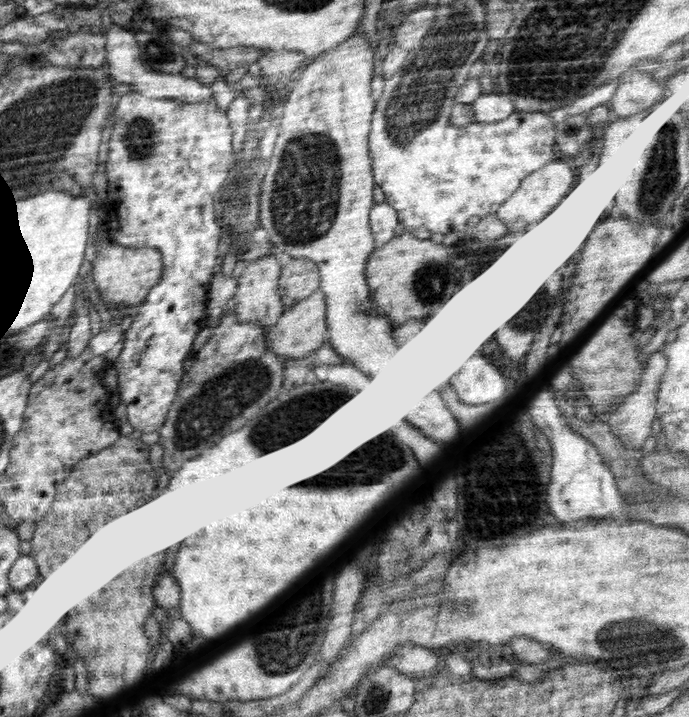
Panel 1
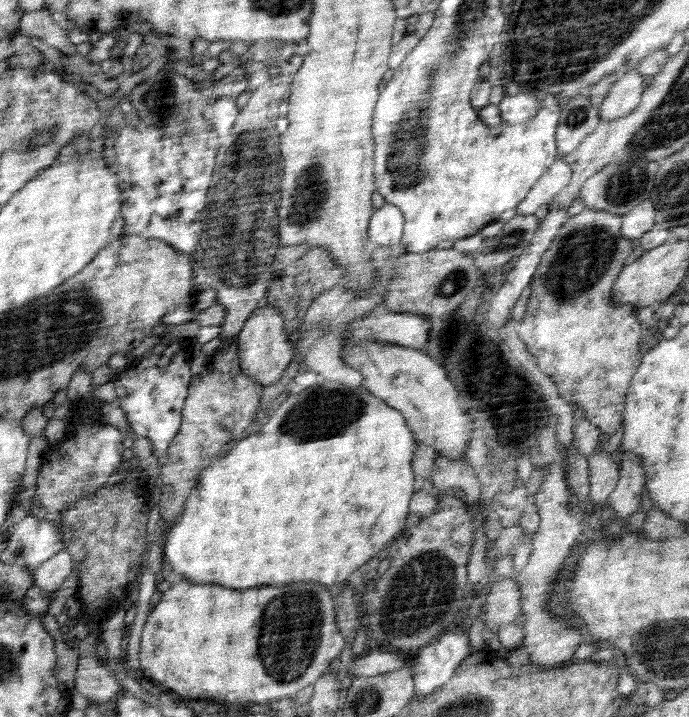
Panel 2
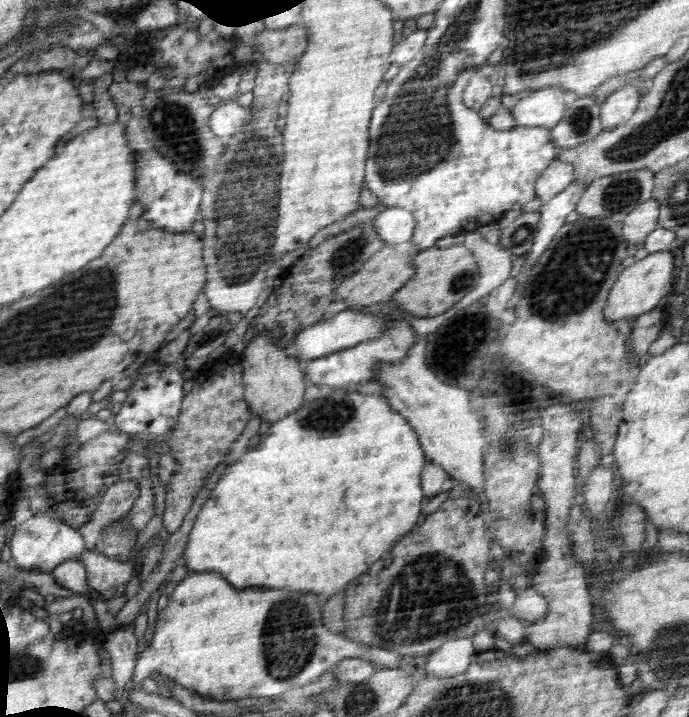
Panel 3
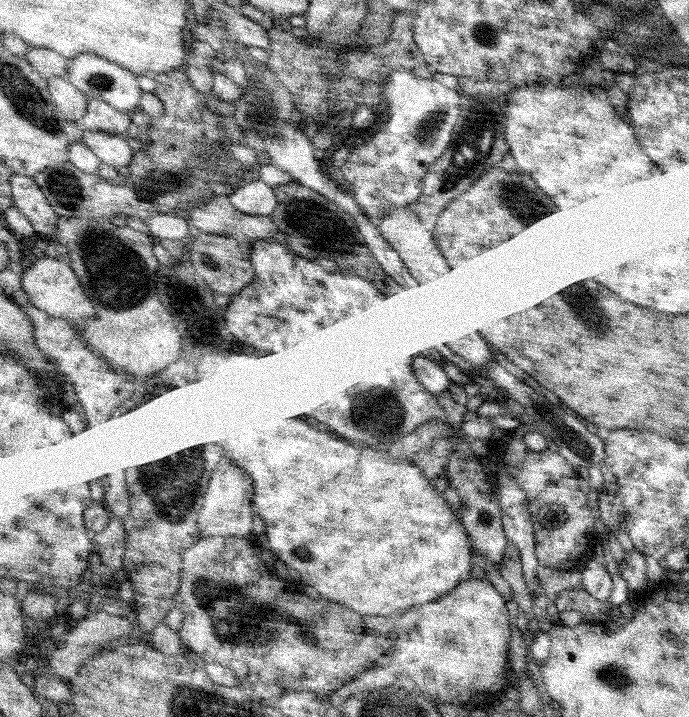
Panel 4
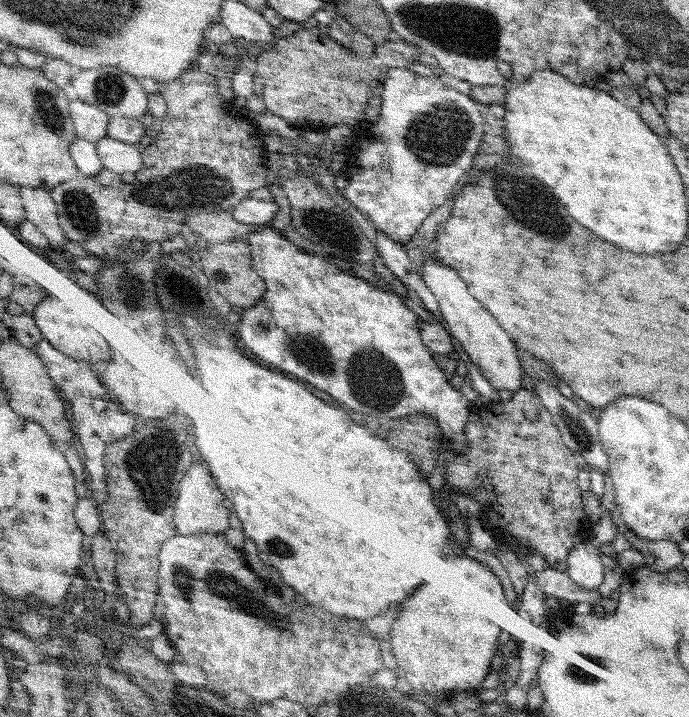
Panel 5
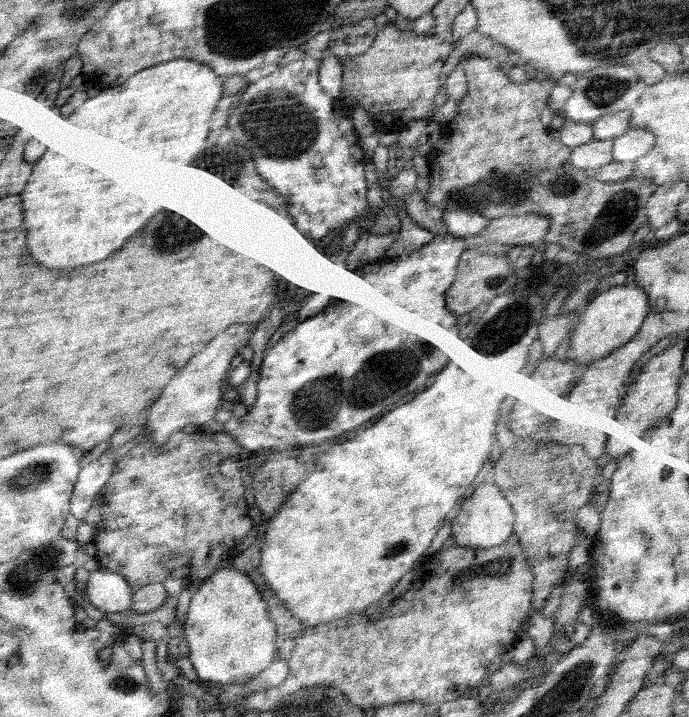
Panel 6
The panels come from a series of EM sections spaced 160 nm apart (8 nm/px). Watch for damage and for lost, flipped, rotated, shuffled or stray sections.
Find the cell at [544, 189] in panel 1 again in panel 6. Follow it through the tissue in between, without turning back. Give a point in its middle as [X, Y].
[594, 153]

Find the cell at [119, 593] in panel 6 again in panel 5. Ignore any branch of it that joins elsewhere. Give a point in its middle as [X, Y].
[584, 566]

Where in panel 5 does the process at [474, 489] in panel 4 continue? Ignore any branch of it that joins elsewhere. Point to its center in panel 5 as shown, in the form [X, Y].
[363, 346]

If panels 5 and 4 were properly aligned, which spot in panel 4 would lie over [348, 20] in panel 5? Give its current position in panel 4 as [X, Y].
[334, 21]

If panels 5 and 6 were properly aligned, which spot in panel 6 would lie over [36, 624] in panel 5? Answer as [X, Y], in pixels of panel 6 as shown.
[646, 628]

